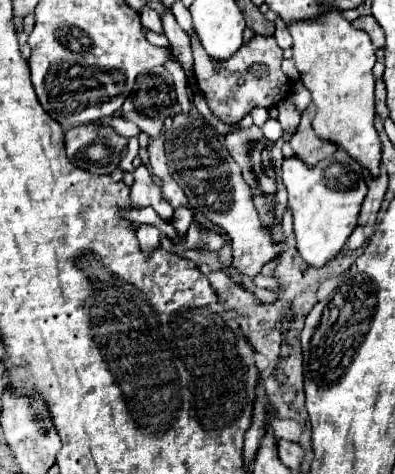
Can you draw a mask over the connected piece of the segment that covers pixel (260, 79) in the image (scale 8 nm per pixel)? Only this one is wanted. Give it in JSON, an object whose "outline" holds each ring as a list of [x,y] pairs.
{"outline":[[[194,34],[192,48],[194,48],[194,76],[196,82],[200,80],[198,88],[202,90],[212,114],[224,124],[230,124],[230,116],[232,118],[246,116],[254,104],[272,108],[278,102],[282,102],[290,92],[290,80],[282,72],[282,48],[276,44],[274,36],[270,38],[254,36],[228,60],[212,60],[210,56],[206,56],[206,52],[200,50]]]}

